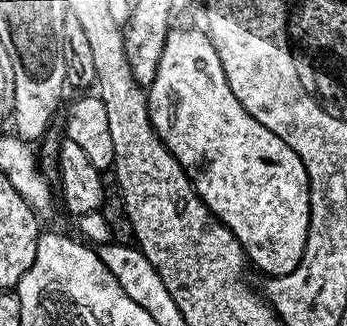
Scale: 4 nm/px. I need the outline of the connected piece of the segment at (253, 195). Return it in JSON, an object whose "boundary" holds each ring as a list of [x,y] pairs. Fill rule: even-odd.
{"boundary":[[[171,28],[164,43],[164,55],[160,55],[160,67],[156,67],[156,79],[148,87],[146,102],[156,135],[190,176],[202,202],[229,227],[232,235],[236,235],[249,264],[266,273],[267,278],[283,277],[296,271],[308,239],[310,188],[306,168],[300,155],[280,139],[277,131],[259,118],[248,115],[240,99],[232,95],[220,55],[216,55],[216,47],[205,28]]]}

